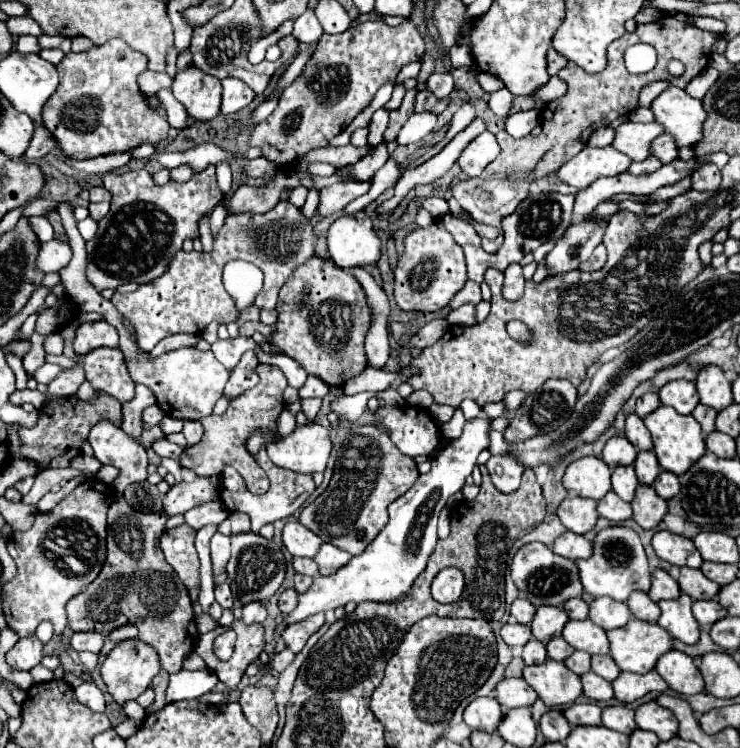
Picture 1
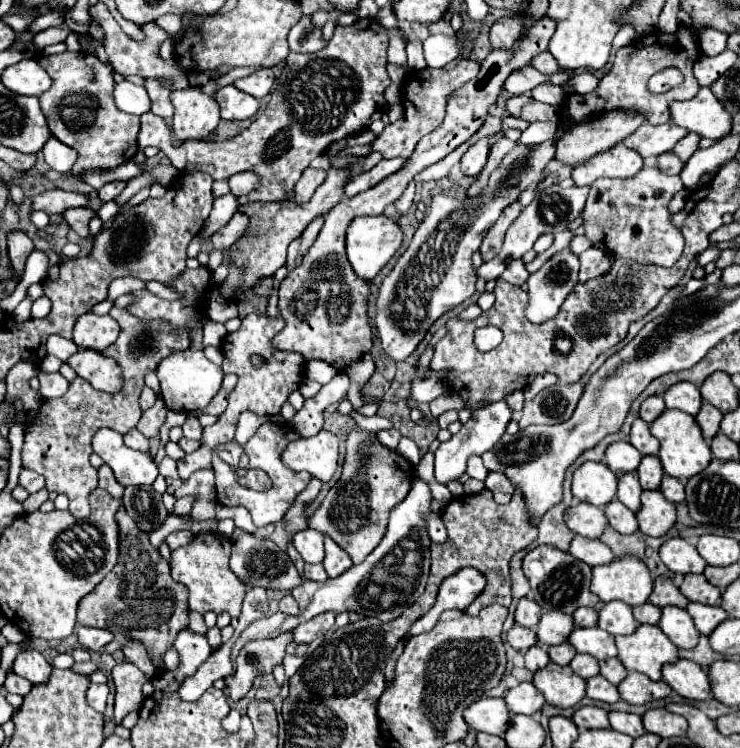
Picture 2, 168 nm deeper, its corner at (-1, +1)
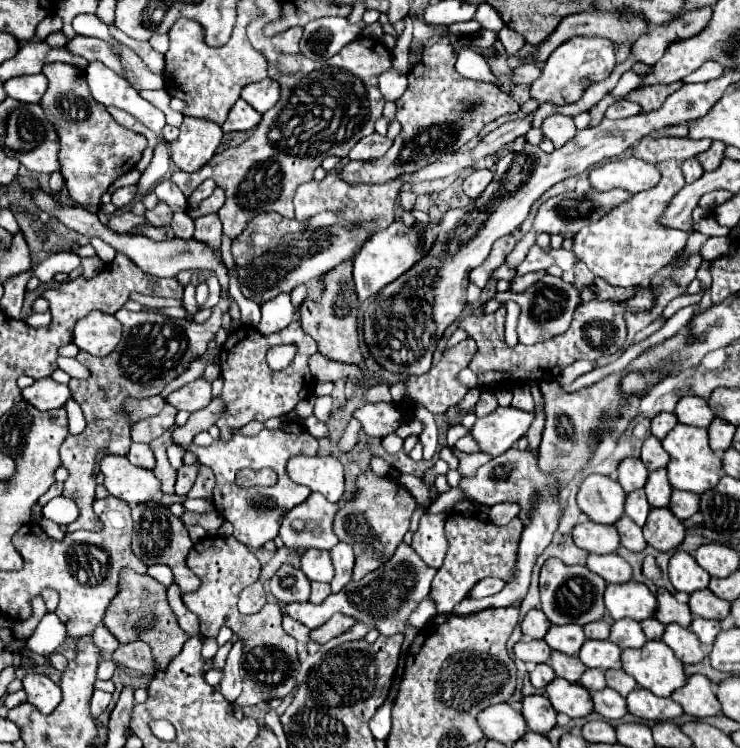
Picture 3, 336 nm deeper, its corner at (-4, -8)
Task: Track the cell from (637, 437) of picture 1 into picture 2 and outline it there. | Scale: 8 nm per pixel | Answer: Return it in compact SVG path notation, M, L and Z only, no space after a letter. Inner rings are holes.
M636 419L630 429L630 443L642 453L642 455L658 455L660 441L650 433L648 423L642 419Z

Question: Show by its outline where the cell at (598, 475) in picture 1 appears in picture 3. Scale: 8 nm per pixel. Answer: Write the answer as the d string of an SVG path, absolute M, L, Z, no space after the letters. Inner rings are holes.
M591 474L583 480L577 492L577 504L589 520L599 524L615 524L623 516L625 492L617 480Z

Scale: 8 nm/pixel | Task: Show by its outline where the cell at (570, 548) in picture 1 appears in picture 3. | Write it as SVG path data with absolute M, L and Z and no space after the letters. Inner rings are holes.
M589 554L587 568L605 578L609 584L625 584L631 580L631 566L619 554Z

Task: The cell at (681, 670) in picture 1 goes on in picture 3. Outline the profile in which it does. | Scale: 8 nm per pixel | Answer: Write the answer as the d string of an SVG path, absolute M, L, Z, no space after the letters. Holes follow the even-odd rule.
M695 674L687 680L687 684L671 694L671 698L681 704L685 714L695 716L695 718L707 718L707 716L717 716L721 712L721 704L713 692L711 682Z

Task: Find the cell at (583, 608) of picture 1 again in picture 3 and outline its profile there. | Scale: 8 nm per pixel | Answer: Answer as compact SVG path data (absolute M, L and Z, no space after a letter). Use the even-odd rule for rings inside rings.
M597 620L597 622L587 624L583 630L585 630L585 636L587 636L587 638L593 638L593 640L607 640L611 626L609 626L605 620Z

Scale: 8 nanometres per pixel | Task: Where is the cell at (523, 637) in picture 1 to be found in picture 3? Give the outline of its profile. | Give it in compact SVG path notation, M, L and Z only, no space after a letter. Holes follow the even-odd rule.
M521 640L515 644L513 652L515 652L515 658L519 658L523 662L543 664L549 660L551 648L547 646L545 640Z

